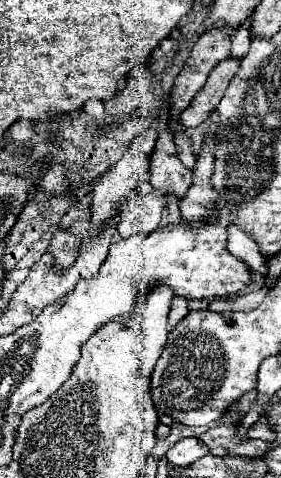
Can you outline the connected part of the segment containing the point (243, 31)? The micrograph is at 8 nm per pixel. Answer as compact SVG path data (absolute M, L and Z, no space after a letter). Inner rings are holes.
M248 16L248 20L234 30L234 34L232 34L232 56L242 60L248 46L250 46L250 40L252 40L252 16Z

